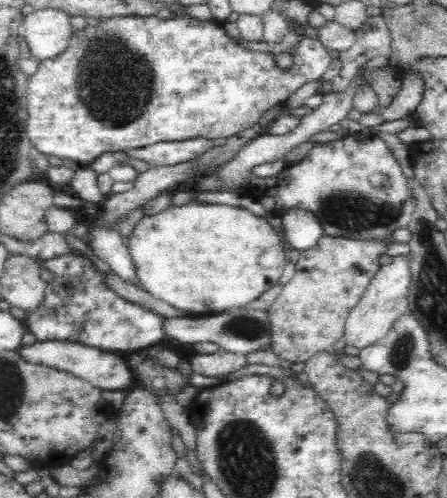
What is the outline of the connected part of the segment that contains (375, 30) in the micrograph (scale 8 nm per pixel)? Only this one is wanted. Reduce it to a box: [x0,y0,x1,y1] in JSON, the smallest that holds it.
[330,16,390,90]

